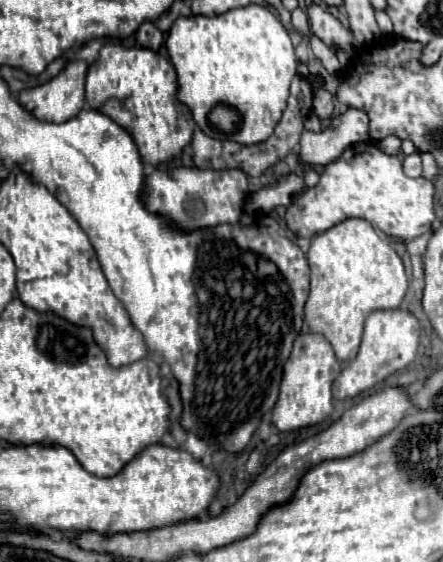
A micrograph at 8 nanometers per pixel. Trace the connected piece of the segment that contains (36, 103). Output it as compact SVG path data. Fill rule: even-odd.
M71 61L57 77L53 77L51 81L43 83L39 87L21 91L17 99L39 121L45 121L45 123L63 123L67 119L75 117L81 111L81 107L83 107L85 75L87 75L87 63L85 61Z

